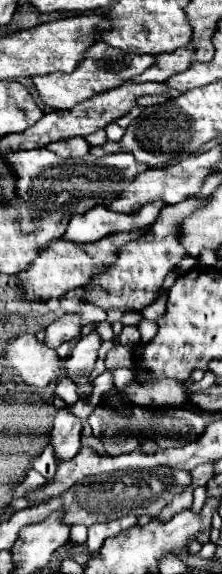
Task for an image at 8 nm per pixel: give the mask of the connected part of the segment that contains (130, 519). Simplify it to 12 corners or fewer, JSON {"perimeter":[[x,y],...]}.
{"perimeter":[[134,515],[112,523],[96,523],[88,529],[88,551],[120,531],[136,525]]}

